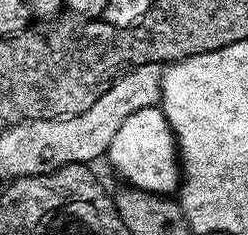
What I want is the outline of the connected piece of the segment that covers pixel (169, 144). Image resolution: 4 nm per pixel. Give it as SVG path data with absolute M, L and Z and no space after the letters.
M162 106L150 107L149 109L137 109L137 113L133 113L133 117L127 118L125 120L125 125L121 125L121 129L117 129L117 133L113 133L113 141L109 145L105 156L106 162L111 162L111 167L120 175L124 180L124 184L130 185L132 187L139 188L140 191L152 191L154 195L167 195L168 193L174 192L178 188L181 182L181 164L179 162L179 149L175 145L175 135L171 131L171 126L169 121L165 117Z

